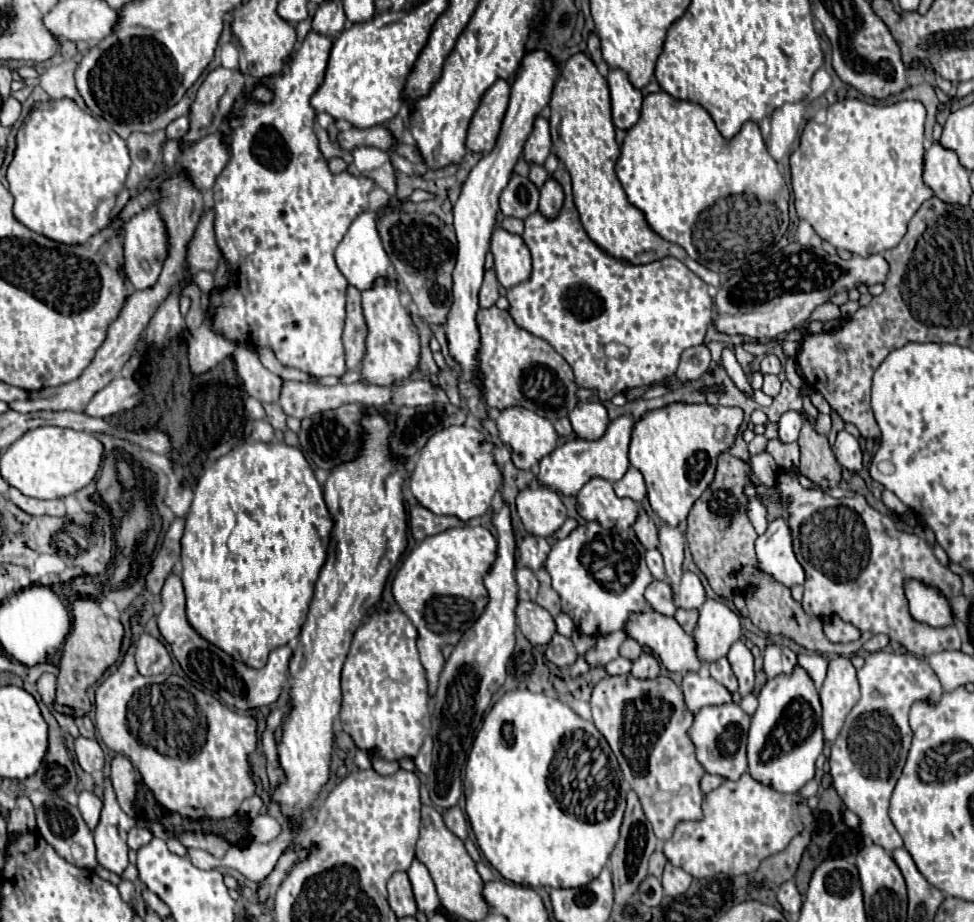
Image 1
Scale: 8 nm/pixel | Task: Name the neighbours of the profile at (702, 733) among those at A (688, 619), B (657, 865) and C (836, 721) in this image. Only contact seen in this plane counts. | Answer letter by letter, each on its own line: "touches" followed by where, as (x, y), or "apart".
A: apart
B: apart
C: apart

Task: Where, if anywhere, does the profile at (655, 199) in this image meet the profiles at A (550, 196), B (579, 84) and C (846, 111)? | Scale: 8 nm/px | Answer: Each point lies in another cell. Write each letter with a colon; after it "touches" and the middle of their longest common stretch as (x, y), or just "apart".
A: apart
B: touches (651, 228)
C: touches (790, 189)

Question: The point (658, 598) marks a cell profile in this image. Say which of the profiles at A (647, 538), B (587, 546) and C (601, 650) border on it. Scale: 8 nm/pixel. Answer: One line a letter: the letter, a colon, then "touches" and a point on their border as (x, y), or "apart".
A: apart
B: touches (644, 595)
C: apart

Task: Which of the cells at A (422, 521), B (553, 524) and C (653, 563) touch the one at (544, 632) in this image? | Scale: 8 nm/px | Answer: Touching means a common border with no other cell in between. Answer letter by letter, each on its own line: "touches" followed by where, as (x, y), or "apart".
A: apart
B: apart
C: apart

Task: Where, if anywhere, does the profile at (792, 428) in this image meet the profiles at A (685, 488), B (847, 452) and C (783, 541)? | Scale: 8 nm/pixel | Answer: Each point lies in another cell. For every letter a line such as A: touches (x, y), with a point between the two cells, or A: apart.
A: apart
B: apart
C: apart

